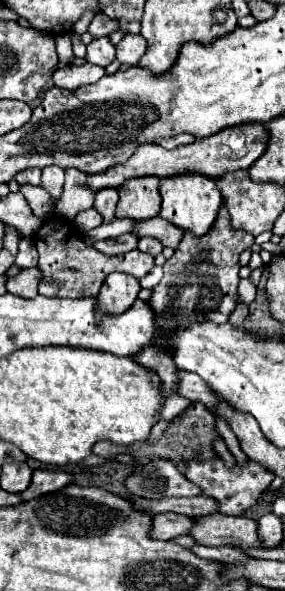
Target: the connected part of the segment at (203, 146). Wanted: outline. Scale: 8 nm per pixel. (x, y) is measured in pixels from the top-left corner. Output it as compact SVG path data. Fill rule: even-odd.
M232 126L220 130L220 134L200 138L194 144L180 146L174 150L164 150L158 144L144 144L136 148L136 152L128 158L128 162L112 166L104 174L88 174L88 188L92 192L104 188L120 188L126 180L144 178L144 176L172 178L180 174L202 174L208 178L216 178L232 170L248 170L264 154L266 142L268 142L268 132L264 126Z

